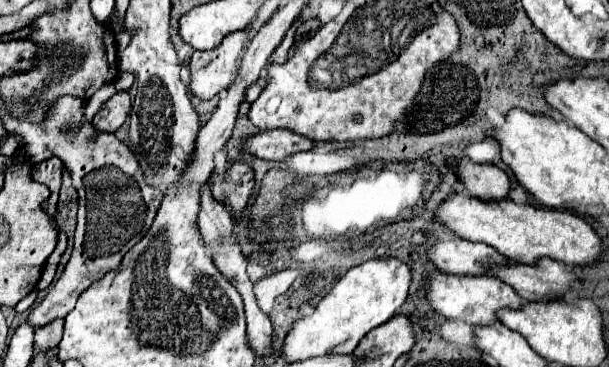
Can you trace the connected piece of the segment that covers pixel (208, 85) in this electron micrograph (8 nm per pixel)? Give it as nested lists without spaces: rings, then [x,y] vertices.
[[[248,29],[234,31],[224,37],[220,47],[210,51],[194,51],[190,59],[190,89],[196,97],[212,99],[234,83],[248,33]]]

